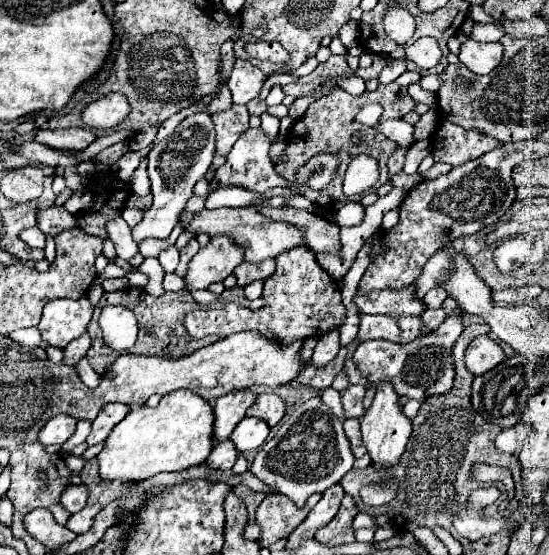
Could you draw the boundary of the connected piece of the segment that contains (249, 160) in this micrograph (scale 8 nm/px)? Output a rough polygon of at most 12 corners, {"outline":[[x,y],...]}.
{"outline":[[249,128],[215,174],[219,186],[253,192],[295,182],[281,180],[269,160],[269,140]]}

